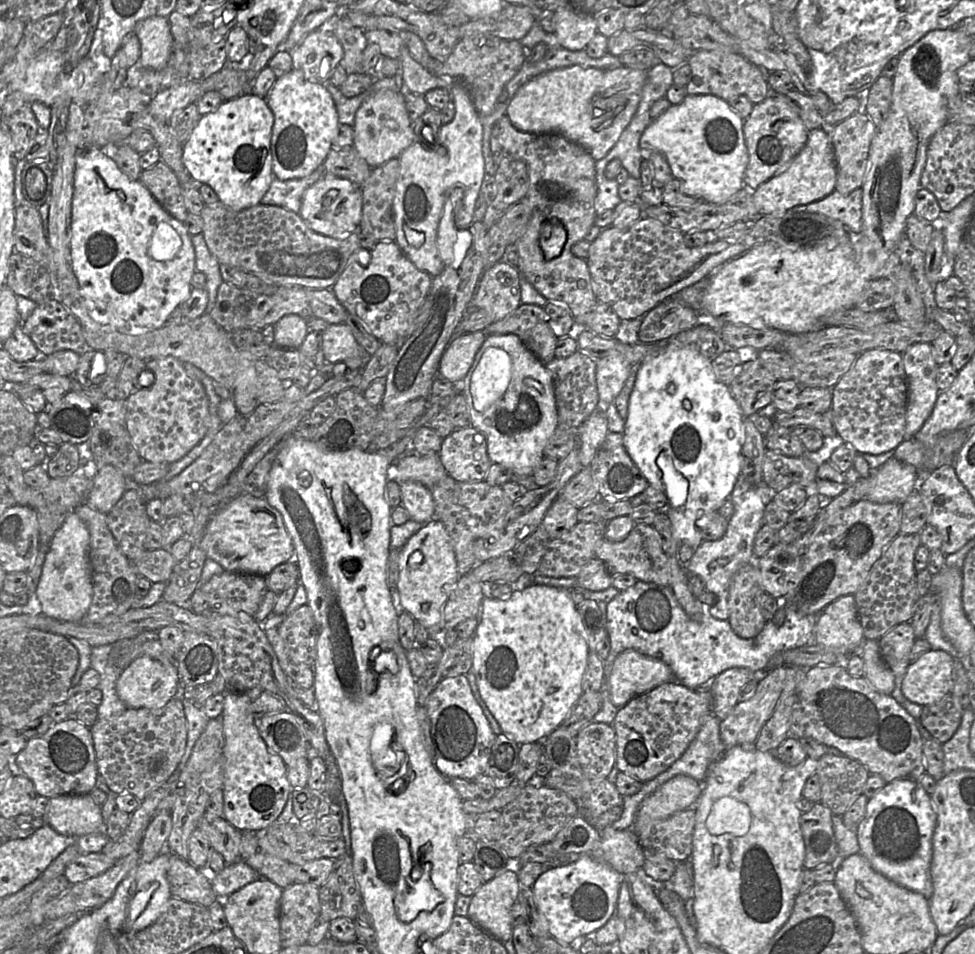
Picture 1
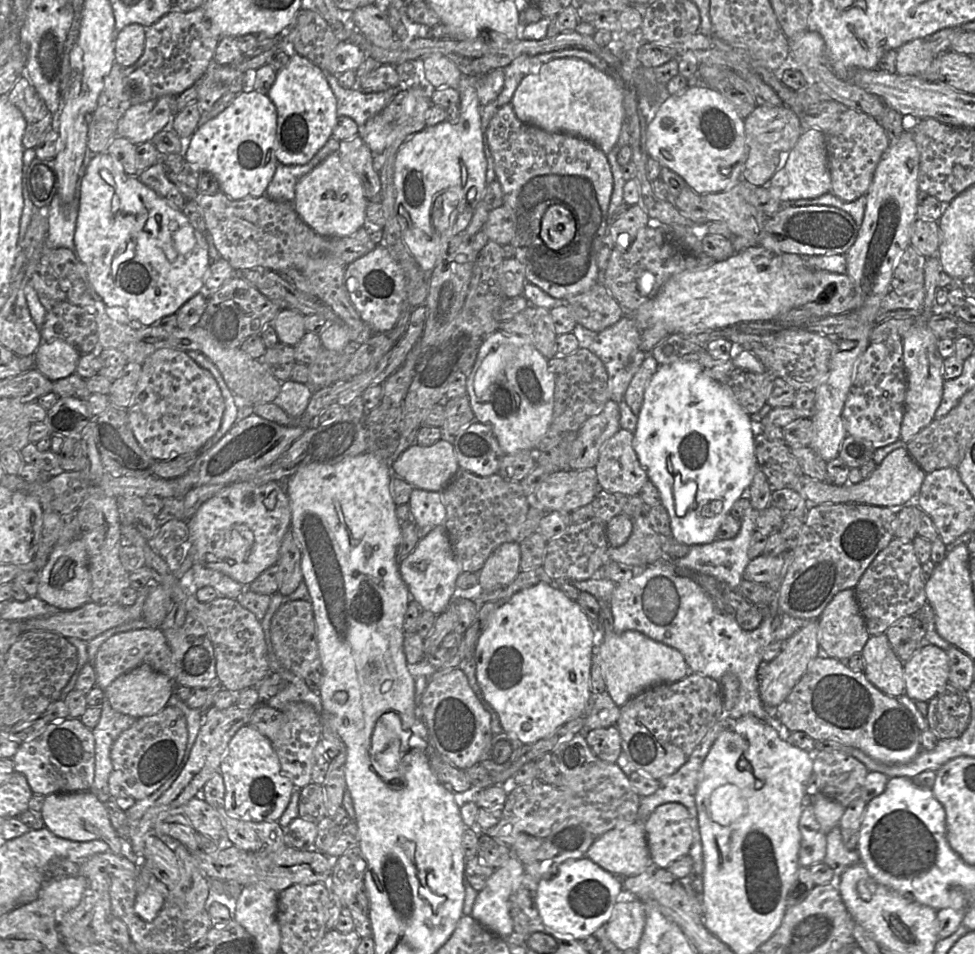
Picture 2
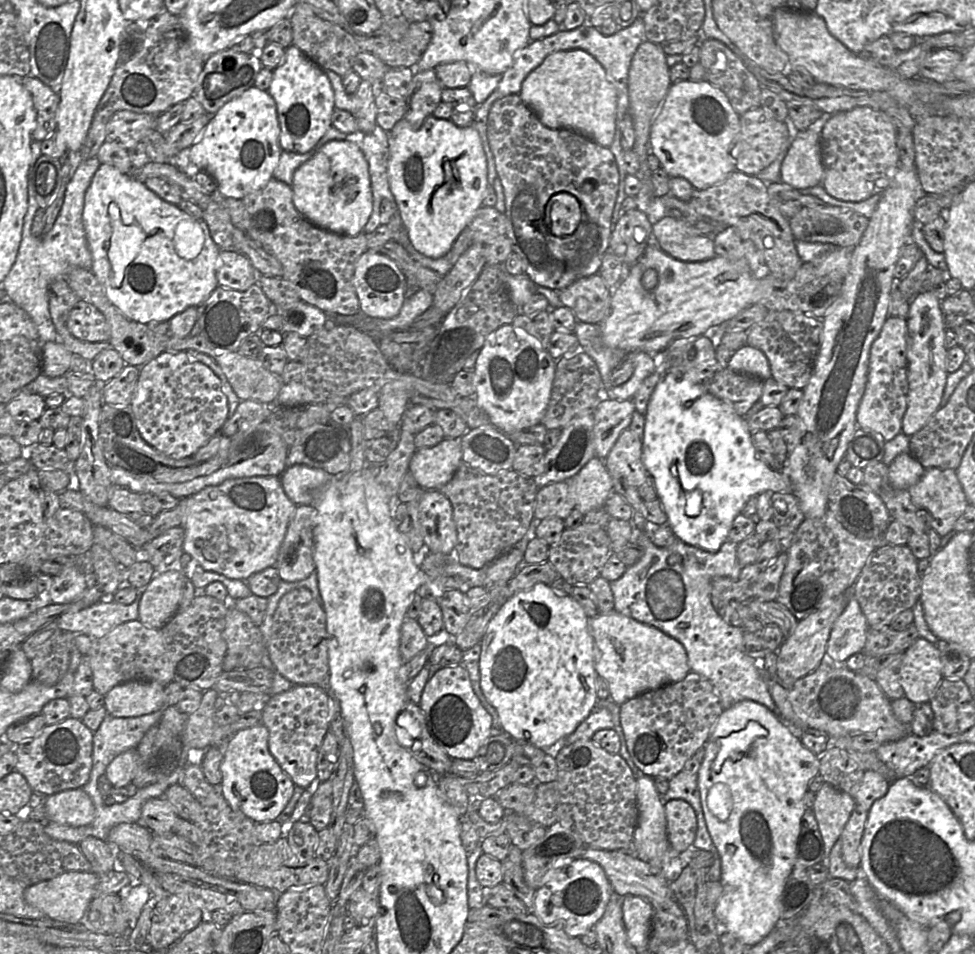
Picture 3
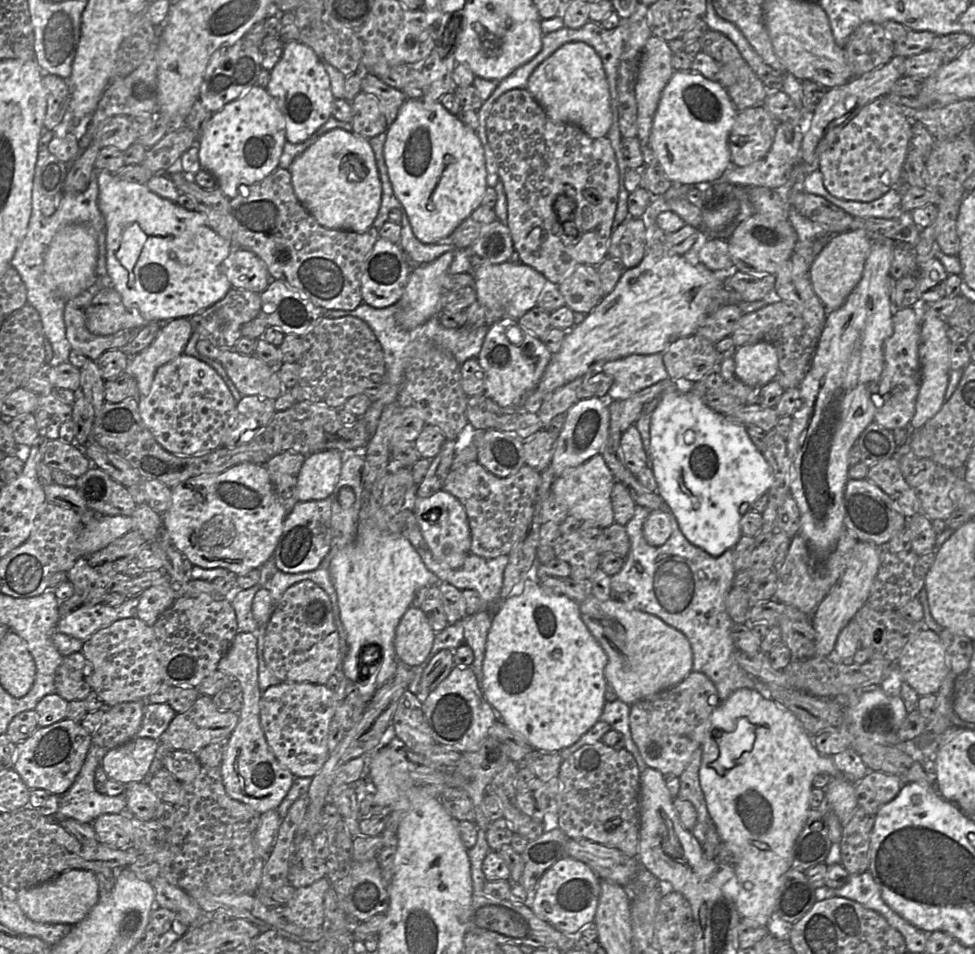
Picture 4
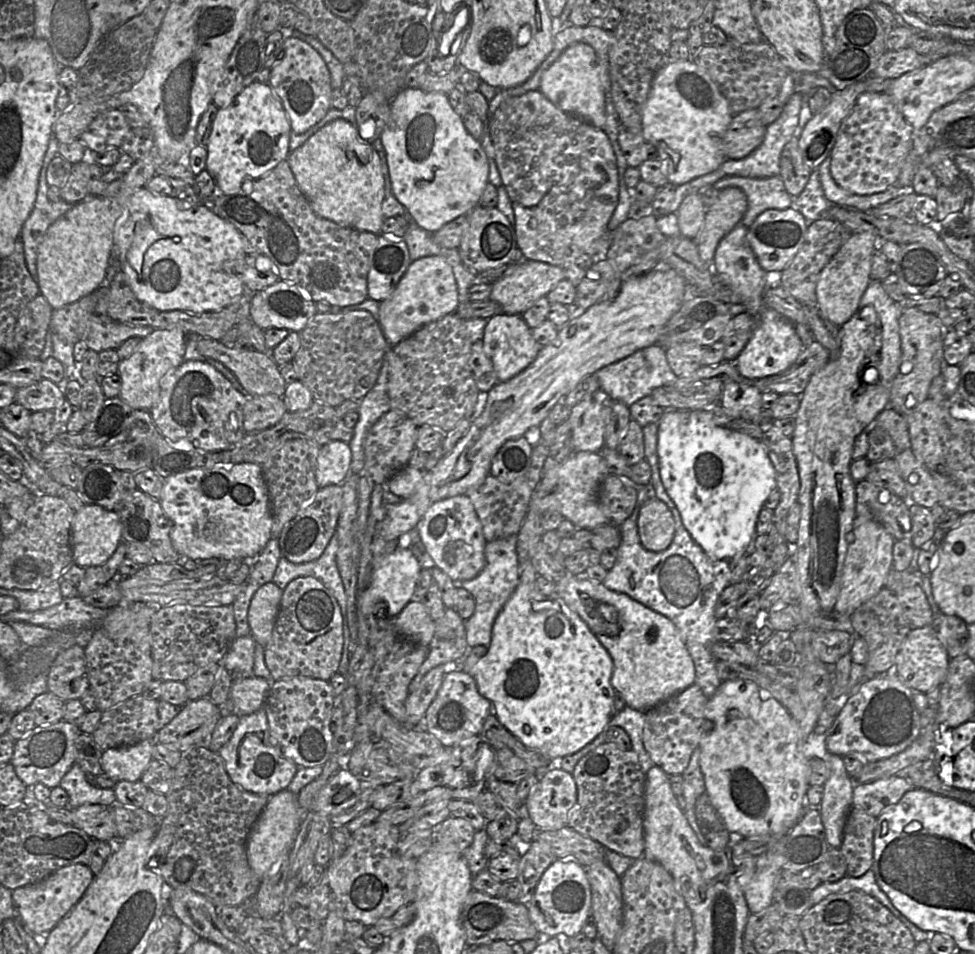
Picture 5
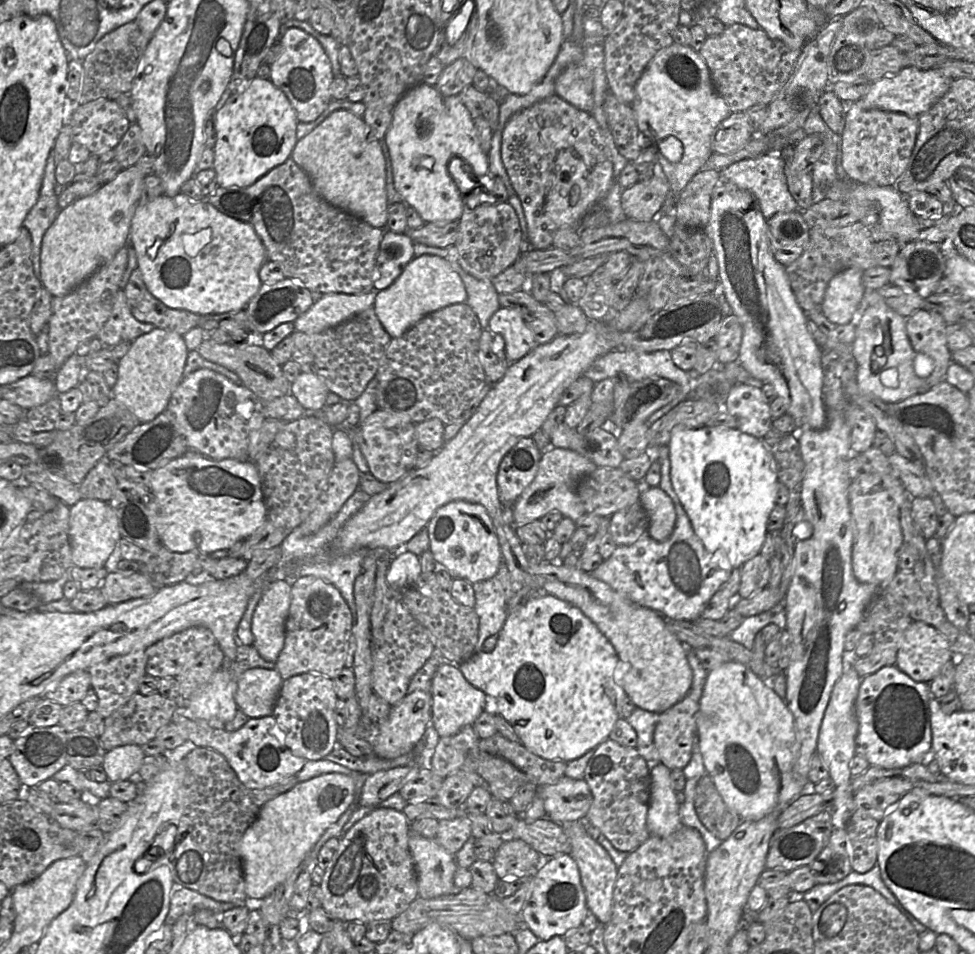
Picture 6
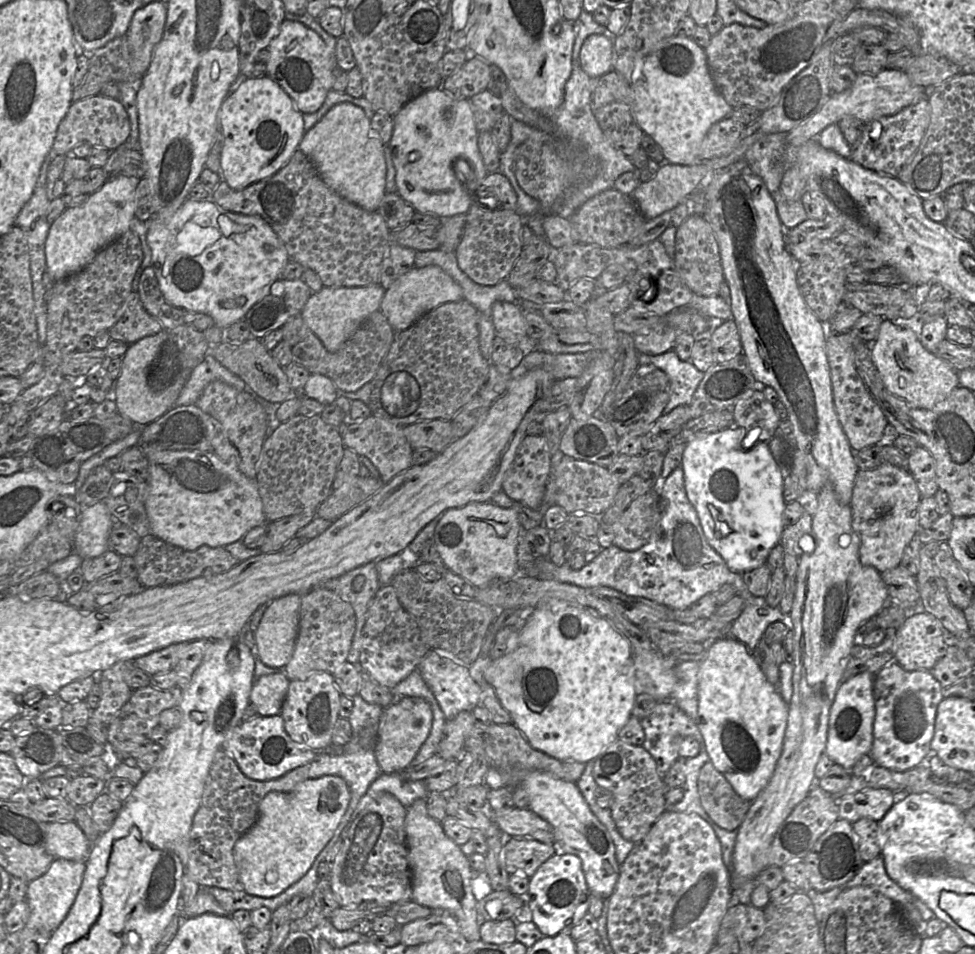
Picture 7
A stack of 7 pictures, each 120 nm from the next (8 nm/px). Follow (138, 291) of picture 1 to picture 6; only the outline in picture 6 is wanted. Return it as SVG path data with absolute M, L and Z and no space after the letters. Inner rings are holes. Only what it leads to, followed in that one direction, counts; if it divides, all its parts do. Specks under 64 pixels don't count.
M179 192L174 197L162 195L145 205L138 205L131 220L129 238L147 289L169 308L199 315L245 310L262 285L259 269L267 257L253 226L221 213L210 202L195 200Z

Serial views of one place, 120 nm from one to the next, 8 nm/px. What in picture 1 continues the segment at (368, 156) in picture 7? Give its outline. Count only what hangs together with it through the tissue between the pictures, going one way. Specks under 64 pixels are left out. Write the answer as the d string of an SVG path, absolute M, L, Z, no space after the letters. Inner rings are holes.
M327 173L305 191L299 215L310 229L325 236L343 237L355 232L362 218L361 187Z

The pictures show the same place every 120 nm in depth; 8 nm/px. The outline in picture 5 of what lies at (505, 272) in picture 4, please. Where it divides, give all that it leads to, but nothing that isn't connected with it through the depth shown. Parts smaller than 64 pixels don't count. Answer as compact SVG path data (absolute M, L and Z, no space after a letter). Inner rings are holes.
M523 260L509 275L492 283L489 299L498 303L505 314L522 315L563 279L561 266Z

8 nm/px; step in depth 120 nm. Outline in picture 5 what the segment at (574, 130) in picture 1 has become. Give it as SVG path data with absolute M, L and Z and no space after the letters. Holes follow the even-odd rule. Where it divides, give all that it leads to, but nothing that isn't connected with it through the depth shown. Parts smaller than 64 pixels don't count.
M576 43L566 48L543 72L538 91L562 111L603 130L606 122L605 92L598 57L590 45Z

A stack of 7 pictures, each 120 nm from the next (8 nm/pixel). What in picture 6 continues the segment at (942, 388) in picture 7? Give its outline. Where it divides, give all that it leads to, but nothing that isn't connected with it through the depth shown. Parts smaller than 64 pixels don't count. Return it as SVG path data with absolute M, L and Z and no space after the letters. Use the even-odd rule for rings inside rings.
M884 302L869 306L858 316L851 347L857 363L856 380L860 393L875 396L886 403L897 403L928 391L925 380L915 372L917 353L907 335L906 318Z

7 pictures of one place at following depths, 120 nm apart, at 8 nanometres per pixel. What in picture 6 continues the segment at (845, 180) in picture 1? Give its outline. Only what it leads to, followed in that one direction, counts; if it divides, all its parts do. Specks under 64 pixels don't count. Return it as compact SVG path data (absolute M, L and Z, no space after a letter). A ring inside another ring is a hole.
M858 103L847 105L845 126L840 135L839 161L853 182L895 186L904 173L918 133L918 118L879 109L865 110Z

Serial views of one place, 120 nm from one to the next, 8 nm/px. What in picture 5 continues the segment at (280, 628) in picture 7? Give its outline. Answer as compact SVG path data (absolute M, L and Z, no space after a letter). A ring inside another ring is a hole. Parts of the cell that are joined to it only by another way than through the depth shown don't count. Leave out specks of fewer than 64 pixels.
M272 581L261 586L254 594L248 611L251 636L263 648L272 638L284 590Z

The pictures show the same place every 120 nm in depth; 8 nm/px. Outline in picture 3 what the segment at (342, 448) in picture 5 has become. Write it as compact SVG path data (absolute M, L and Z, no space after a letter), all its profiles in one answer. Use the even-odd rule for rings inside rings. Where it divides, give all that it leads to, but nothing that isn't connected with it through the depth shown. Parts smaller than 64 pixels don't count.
M304 464L287 467L279 476L285 494L296 505L312 505L333 476L323 469Z

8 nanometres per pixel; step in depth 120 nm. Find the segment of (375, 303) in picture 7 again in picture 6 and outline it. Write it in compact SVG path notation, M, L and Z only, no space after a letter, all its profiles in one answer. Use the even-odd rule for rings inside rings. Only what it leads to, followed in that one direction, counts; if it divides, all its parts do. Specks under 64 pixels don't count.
M374 289L365 294L327 293L294 322L294 330L306 334L321 333L374 306Z

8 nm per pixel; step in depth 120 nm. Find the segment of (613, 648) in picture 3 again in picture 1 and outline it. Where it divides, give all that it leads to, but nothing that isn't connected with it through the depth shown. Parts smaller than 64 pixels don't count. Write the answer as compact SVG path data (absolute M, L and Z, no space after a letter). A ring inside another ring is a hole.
M627 649L616 657L608 676L611 701L622 708L632 698L673 680L674 674L665 662Z

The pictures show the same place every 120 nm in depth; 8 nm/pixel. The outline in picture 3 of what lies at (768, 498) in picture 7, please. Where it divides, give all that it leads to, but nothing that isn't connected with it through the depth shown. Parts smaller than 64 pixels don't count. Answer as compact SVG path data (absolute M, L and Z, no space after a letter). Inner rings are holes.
M668 372L659 381L650 398L647 413L645 414L644 434L642 437L642 461L649 475L654 479L658 499L665 511L668 522L675 536L688 545L692 545L705 551L717 552L727 537L733 520L741 513L744 505L751 497L755 497L763 492L791 492L791 482L786 474L786 469L782 471L771 470L756 455L755 448L751 440L751 431L744 417L738 415L733 408L711 395L702 382L694 382L681 372Z

